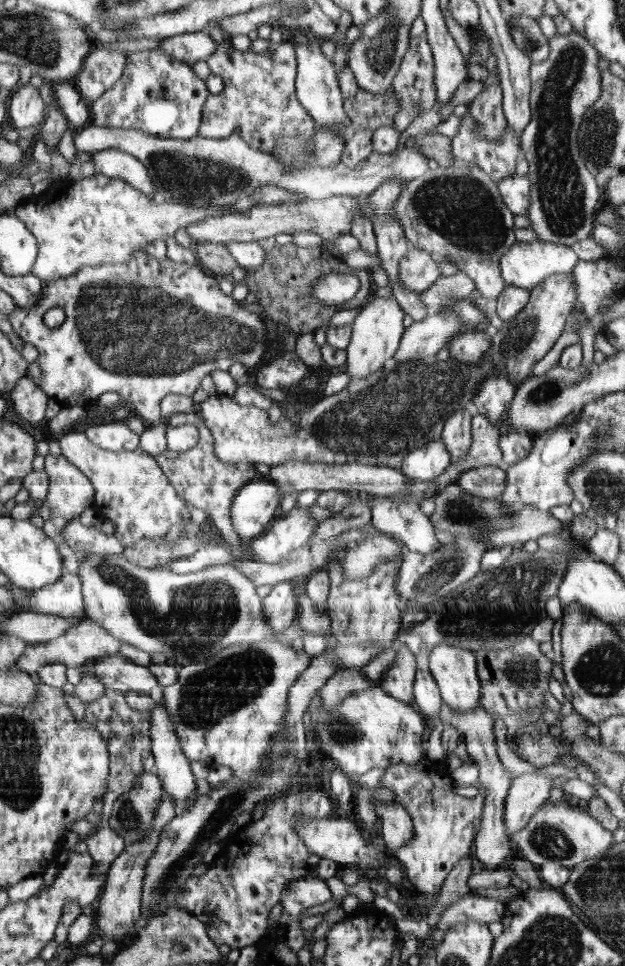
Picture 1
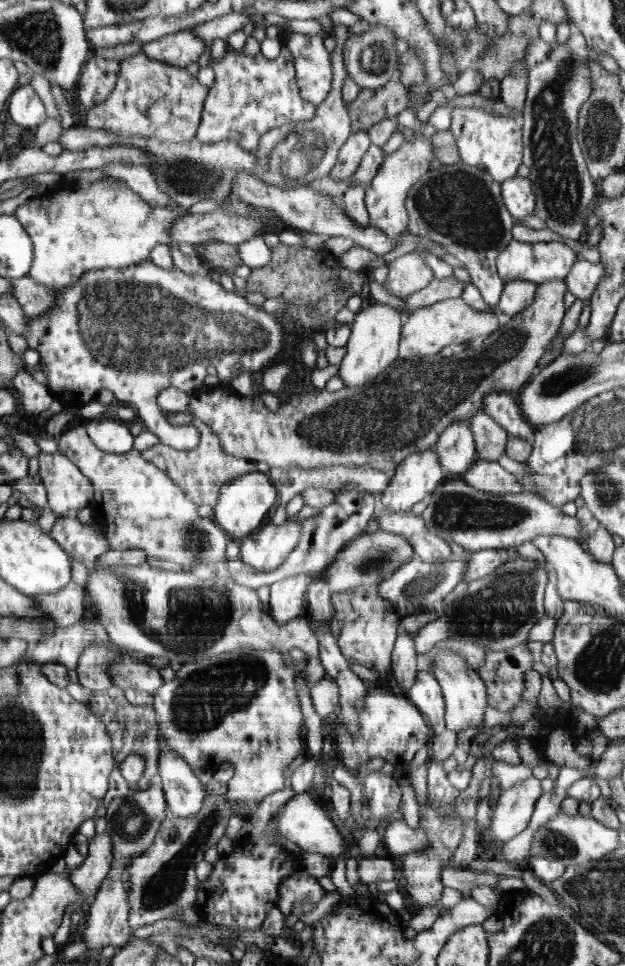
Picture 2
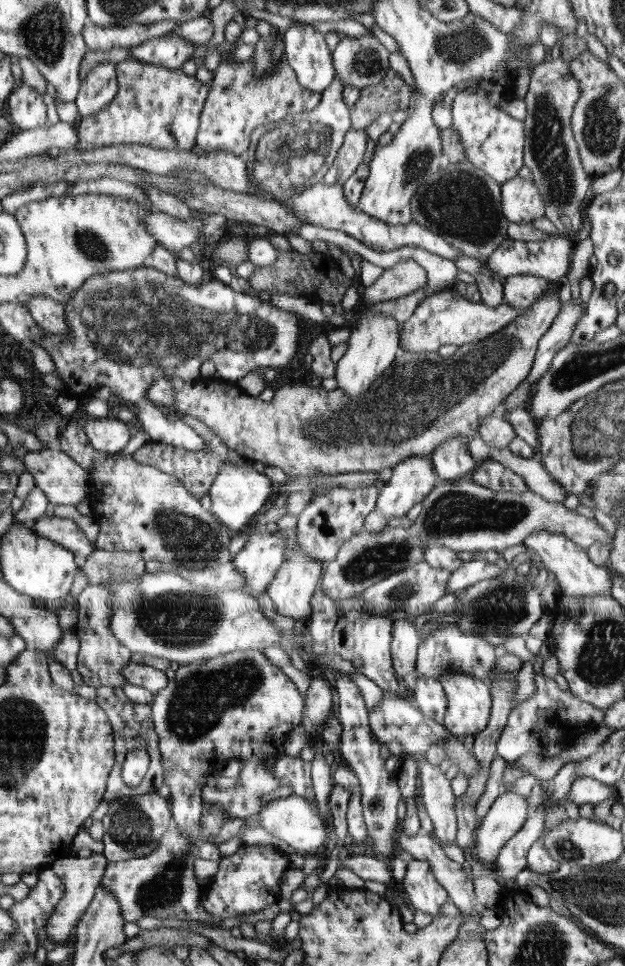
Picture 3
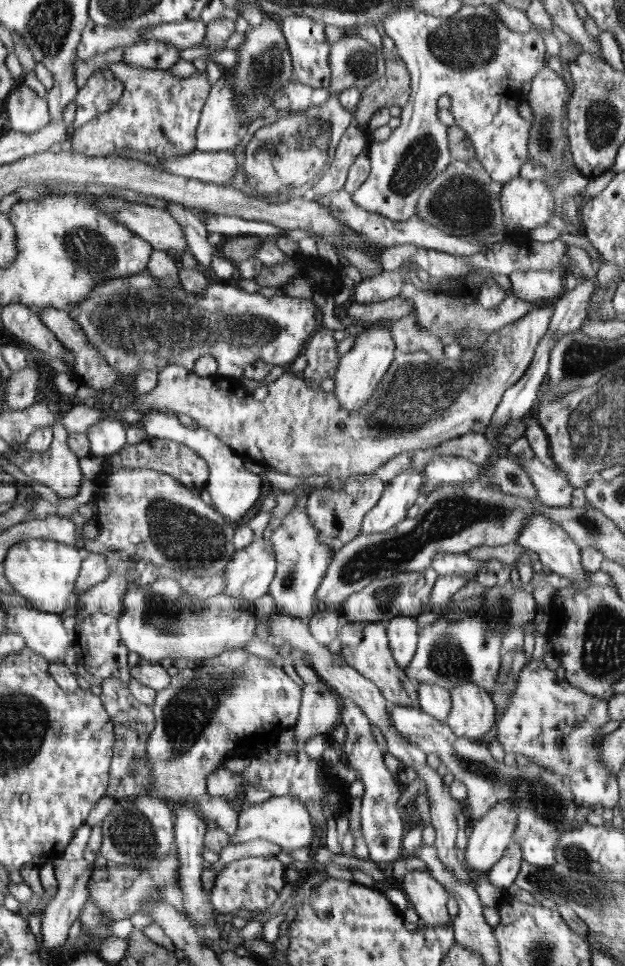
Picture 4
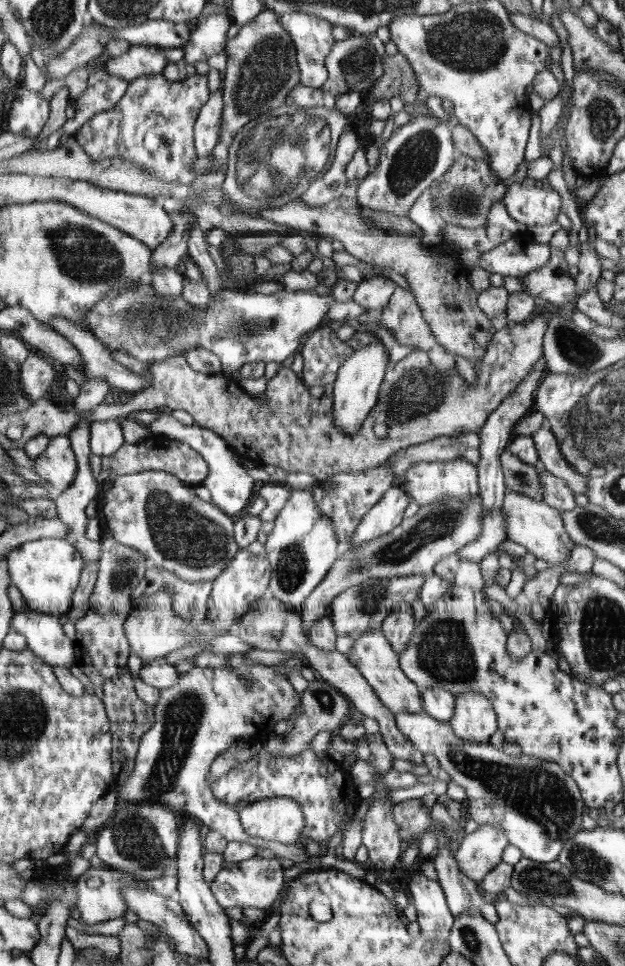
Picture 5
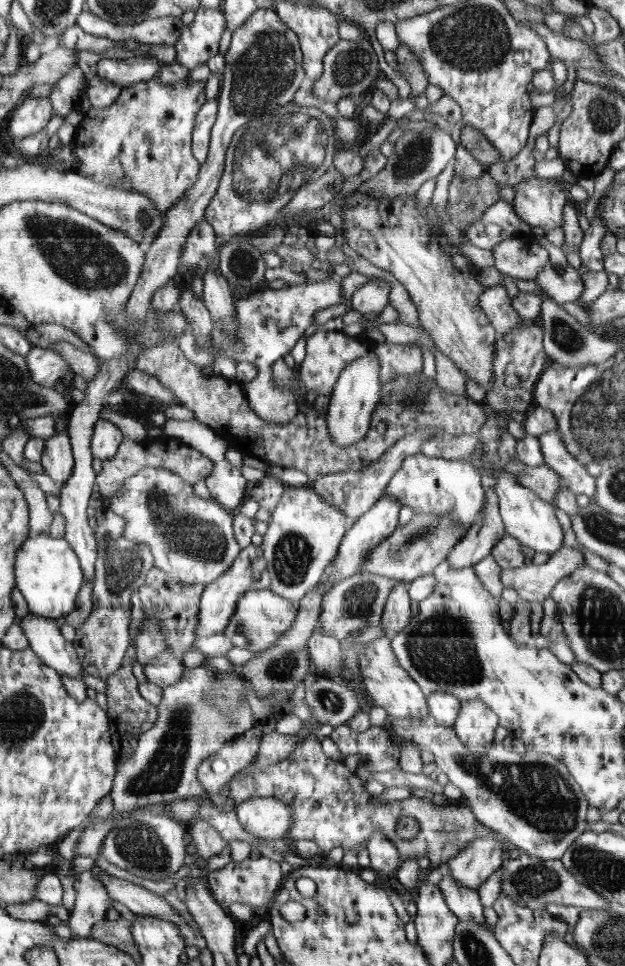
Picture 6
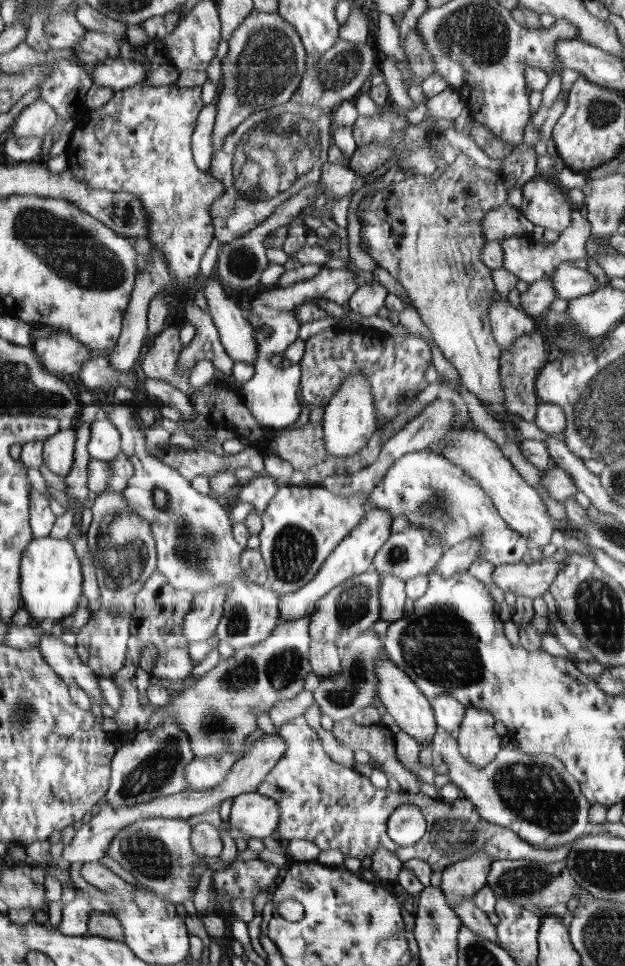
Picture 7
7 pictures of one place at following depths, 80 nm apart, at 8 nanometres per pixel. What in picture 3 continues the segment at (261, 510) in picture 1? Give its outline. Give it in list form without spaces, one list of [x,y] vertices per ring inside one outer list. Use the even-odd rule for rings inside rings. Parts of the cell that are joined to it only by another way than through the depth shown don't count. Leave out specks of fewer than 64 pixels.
[[[224,463],[217,472],[209,490],[211,512],[214,513],[228,528],[236,534],[248,530],[248,524],[256,521],[258,512],[264,504],[271,503],[277,494],[275,484],[256,468],[241,467],[234,463]]]

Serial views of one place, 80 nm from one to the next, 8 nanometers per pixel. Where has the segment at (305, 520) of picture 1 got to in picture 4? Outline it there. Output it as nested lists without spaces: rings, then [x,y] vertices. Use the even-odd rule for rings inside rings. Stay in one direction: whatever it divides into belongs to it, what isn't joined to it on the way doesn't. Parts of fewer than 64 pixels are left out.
[[[260,538],[238,549],[224,570],[226,588],[223,594],[247,600],[253,608],[255,601],[267,594],[276,574],[275,552],[269,539]]]

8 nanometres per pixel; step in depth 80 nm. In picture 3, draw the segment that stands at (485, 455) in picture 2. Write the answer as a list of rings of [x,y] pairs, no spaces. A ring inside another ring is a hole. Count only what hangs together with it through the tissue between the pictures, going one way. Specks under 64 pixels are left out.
[[[499,408],[488,416],[484,417],[478,423],[477,435],[480,440],[484,440],[487,445],[498,448],[499,450],[507,450],[510,442],[517,438],[514,432],[514,426],[510,426],[504,418],[502,418],[503,409]]]

